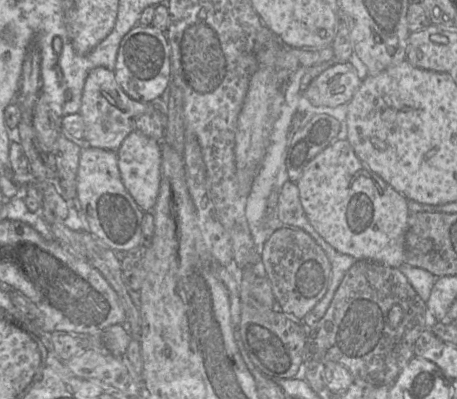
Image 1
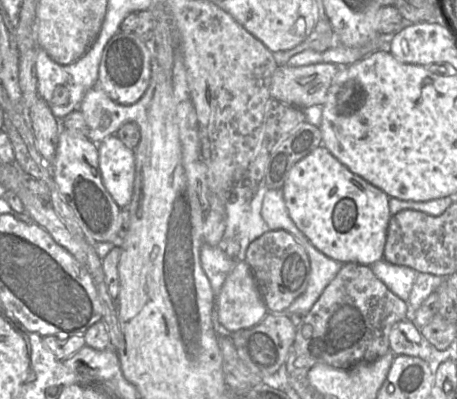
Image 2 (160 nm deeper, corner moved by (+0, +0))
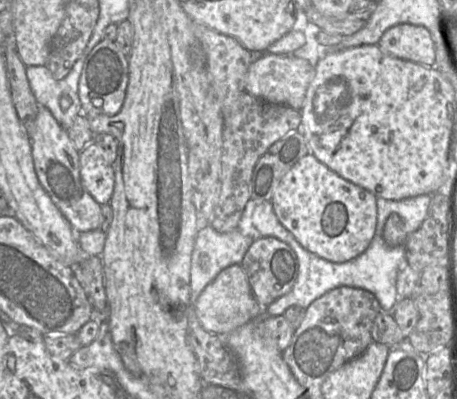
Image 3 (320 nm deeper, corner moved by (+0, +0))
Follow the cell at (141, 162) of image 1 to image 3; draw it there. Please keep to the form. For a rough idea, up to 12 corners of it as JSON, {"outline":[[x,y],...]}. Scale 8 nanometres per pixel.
{"outline":[[93,141],[80,151],[84,188],[109,204],[115,160]]}

